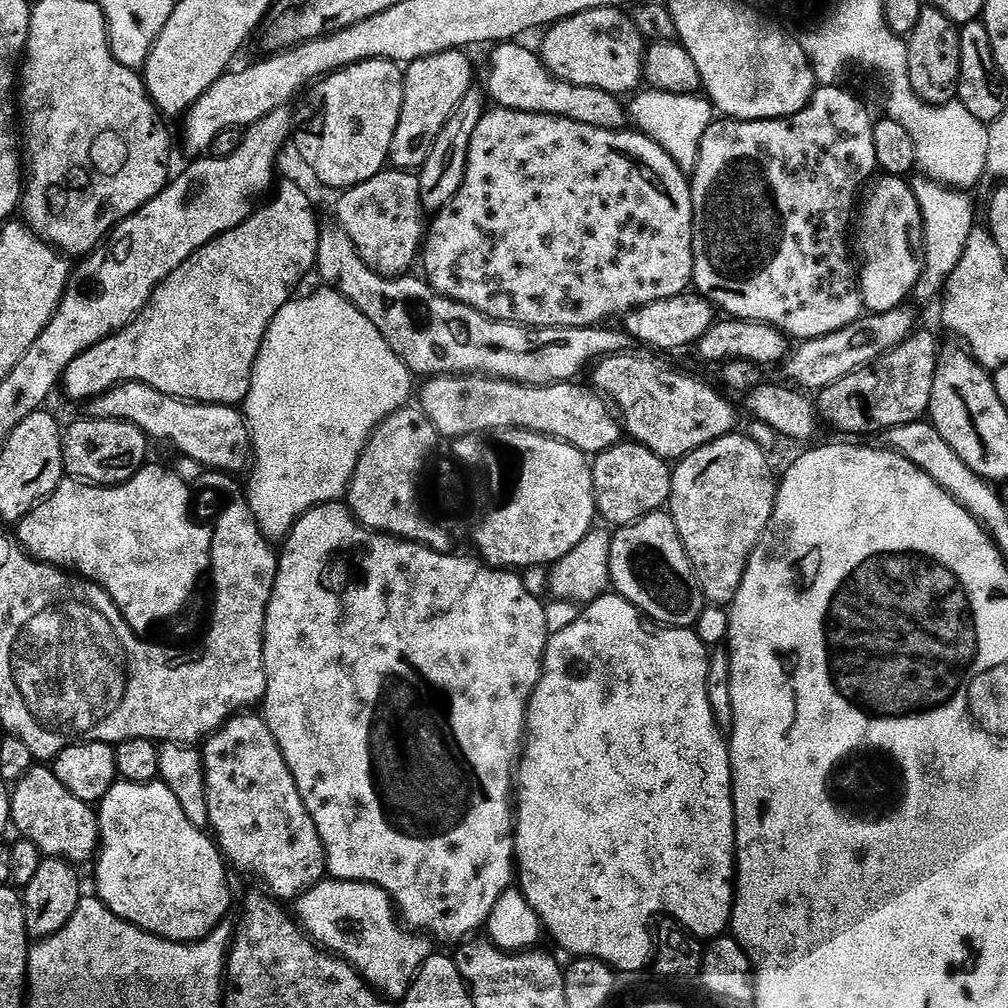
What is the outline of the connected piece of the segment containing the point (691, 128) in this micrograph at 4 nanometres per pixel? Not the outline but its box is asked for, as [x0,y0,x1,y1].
[630,90,714,174]

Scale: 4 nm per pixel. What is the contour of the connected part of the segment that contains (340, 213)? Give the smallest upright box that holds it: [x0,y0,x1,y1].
[335,170,426,278]

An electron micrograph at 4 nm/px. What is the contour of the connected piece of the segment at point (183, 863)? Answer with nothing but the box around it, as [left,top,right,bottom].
[94,780,232,944]

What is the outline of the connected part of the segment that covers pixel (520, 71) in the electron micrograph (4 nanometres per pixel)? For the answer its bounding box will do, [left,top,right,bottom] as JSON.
[487,42,626,132]

